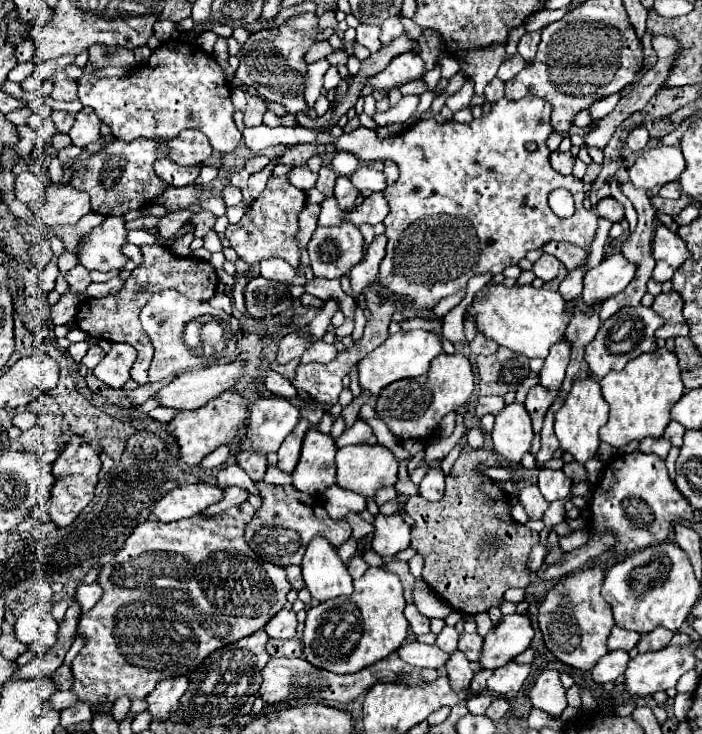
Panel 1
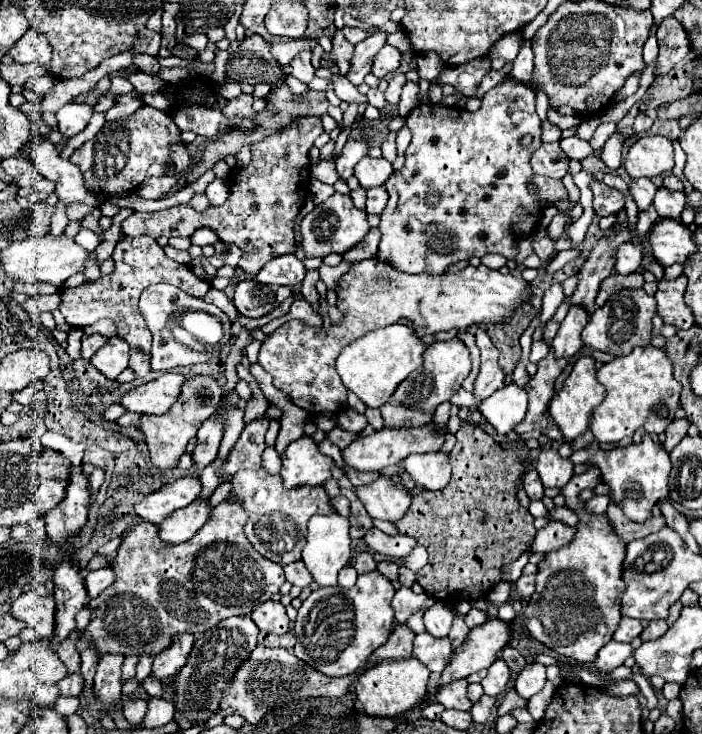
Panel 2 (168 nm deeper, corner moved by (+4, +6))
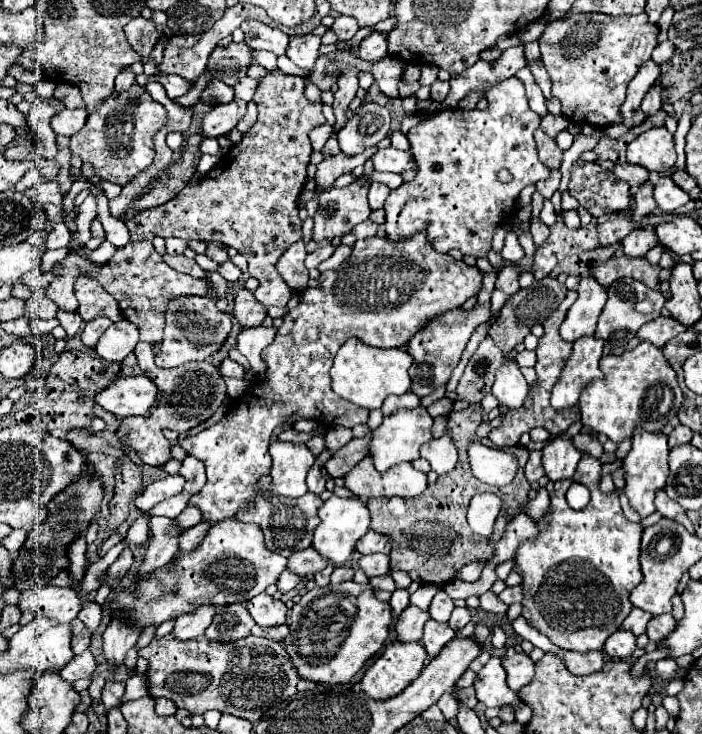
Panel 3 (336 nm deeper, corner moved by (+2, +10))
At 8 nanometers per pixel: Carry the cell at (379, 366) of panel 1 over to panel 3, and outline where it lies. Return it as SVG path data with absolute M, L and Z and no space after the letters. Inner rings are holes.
M346 341L334 357L334 365L330 367L332 391L342 399L366 407L380 409L388 395L402 395L410 391L410 375L408 369L412 365L412 357L404 347L398 349L374 349L370 345L362 345L360 341Z

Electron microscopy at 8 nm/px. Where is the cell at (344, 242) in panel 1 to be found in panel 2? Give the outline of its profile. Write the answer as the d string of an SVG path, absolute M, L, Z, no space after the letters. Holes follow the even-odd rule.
M334 193L328 201L316 205L304 217L304 221L300 225L300 231L302 231L302 247L306 251L306 257L324 259L330 253L340 253L342 255L348 249L352 249L356 243L360 243L368 235L370 227L368 227L368 221L366 221L366 213L356 209L348 195Z

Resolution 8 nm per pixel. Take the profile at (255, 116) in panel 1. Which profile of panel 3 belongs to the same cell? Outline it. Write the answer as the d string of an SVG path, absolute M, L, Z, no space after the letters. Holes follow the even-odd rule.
M234 99L232 103L216 105L210 113L204 115L202 119L202 133L206 137L220 137L230 133L238 121L246 113L246 103L242 99Z

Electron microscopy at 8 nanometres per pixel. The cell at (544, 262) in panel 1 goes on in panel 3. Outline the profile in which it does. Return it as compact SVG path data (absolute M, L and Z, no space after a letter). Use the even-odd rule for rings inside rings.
M530 219L530 233L532 233L532 237L534 237L534 245L536 247L542 247L544 243L546 243L546 239L548 239L548 235L550 235L550 229L548 229L548 225L542 221L542 219Z

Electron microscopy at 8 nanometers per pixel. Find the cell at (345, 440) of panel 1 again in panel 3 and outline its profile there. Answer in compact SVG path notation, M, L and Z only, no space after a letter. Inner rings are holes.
M412 391L400 395L400 397L388 397L382 405L382 413L390 415L394 413L394 409L416 409L420 405L420 397Z

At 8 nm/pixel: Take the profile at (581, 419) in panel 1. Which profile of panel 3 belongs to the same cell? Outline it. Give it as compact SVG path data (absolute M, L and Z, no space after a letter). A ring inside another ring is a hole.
M584 335L578 341L574 341L572 353L560 373L560 379L552 389L552 407L556 411L574 407L578 403L582 389L590 381L602 379L602 371L598 369L602 347L604 343L590 335Z

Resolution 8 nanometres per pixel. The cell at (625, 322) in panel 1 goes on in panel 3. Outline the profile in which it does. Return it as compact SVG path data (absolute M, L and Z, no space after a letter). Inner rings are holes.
M624 277L622 281L616 281L614 285L608 287L608 301L606 301L606 305L604 305L604 311L602 311L600 319L598 319L598 327L596 327L594 337L602 339L602 341L606 343L606 347L610 347L610 349L626 347L628 341L636 337L638 329L640 329L644 323L648 323L648 321L652 321L652 319L656 319L656 317L660 315L664 303L666 303L666 299L662 297L662 293L660 293L658 289L648 289L648 287L642 285L640 281L636 281L636 279L632 279L632 277ZM644 299L648 299L648 301L654 303L654 311L648 313L648 315L642 315L642 313L638 313L638 311L634 309L634 305L636 305L638 301L644 301Z

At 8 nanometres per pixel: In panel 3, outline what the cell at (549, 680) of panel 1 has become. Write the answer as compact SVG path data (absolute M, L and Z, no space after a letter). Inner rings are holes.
M506 647L504 657L500 659L506 669L506 683L512 691L522 689L522 685L530 683L534 677L534 661L526 653L516 653L512 647Z

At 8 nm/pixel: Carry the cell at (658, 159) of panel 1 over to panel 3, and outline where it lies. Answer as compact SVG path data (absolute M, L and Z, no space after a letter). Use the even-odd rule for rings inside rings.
M654 127L654 129L644 131L642 135L638 135L628 145L626 157L628 157L628 163L642 165L650 173L664 175L676 163L674 139L666 131L666 127Z

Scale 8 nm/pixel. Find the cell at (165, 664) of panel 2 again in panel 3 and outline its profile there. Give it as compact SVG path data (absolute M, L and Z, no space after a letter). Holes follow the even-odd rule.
M200 605L196 611L192 613L184 613L176 619L176 627L174 627L174 635L178 639L192 639L192 637L200 637L204 635L204 631L208 629L208 625L212 623L212 617L216 615L218 607L216 605Z

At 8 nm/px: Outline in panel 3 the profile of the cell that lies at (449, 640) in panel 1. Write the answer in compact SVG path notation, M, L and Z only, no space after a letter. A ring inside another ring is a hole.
M440 589L440 591L434 595L434 599L432 599L432 603L430 603L428 613L430 613L430 617L432 617L432 619L436 619L436 621L442 621L442 623L444 623L444 621L448 621L448 619L450 619L452 609L454 609L452 599L448 597L448 593L446 593L444 589Z

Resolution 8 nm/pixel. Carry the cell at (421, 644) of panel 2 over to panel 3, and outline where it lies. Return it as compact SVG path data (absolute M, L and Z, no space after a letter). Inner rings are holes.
M428 619L424 625L424 637L422 637L422 645L428 651L428 657L436 657L442 647L454 637L454 631L450 629L448 623L438 623L434 619Z

